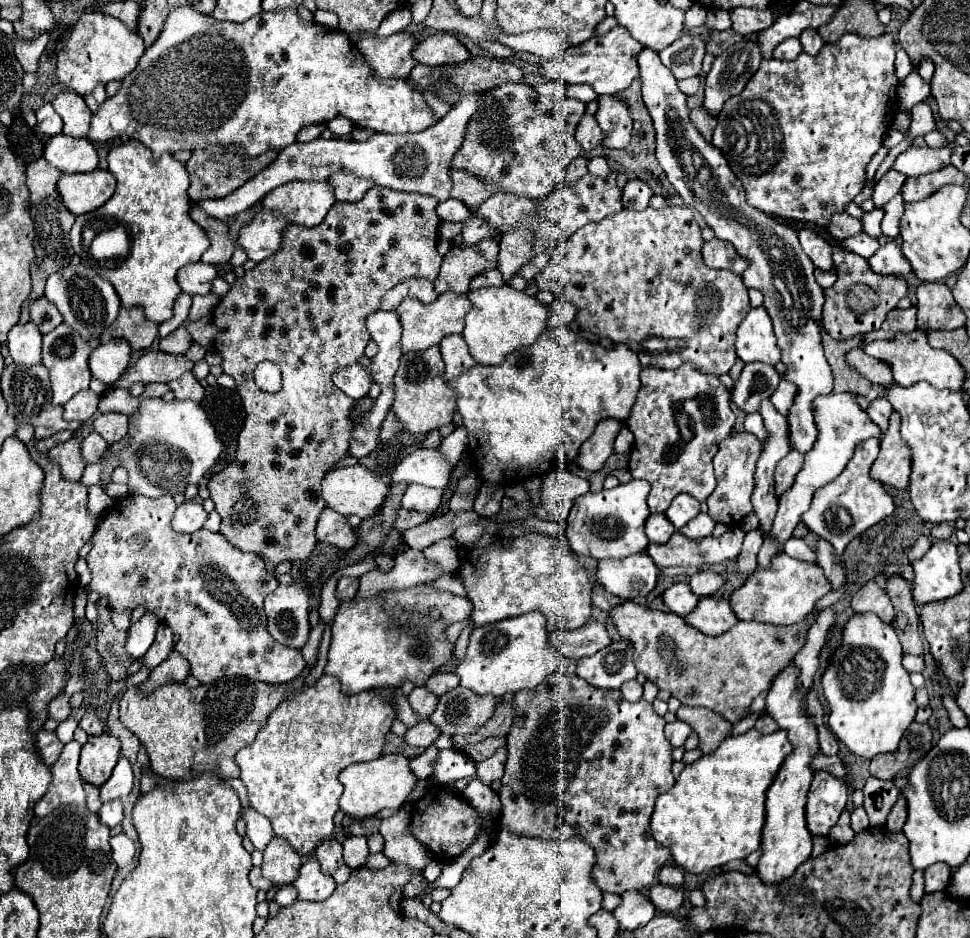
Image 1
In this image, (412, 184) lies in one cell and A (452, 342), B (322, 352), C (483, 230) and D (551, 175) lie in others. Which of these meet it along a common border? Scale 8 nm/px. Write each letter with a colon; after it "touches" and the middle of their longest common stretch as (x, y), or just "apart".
A: apart
B: touches (407, 191)
C: apart
D: touches (465, 130)

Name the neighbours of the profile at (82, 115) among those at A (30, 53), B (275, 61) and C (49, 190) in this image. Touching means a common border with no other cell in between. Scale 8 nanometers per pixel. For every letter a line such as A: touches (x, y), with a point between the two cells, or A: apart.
A: apart
B: touches (89, 125)
C: apart

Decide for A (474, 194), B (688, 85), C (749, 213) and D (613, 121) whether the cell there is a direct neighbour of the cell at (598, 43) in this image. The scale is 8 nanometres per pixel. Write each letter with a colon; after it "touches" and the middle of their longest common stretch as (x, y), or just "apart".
A: apart
B: apart
C: touches (637, 61)
D: touches (608, 94)

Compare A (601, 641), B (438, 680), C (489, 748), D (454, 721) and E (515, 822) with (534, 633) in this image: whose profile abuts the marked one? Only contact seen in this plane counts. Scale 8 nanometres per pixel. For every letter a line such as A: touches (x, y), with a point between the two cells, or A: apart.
A: touches (557, 649)
B: touches (457, 676)
C: apart
D: touches (476, 692)
E: touches (541, 681)

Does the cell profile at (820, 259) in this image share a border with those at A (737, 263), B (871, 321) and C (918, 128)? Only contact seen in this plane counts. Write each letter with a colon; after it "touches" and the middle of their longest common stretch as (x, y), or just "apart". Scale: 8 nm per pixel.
A: apart
B: touches (832, 257)
C: apart

